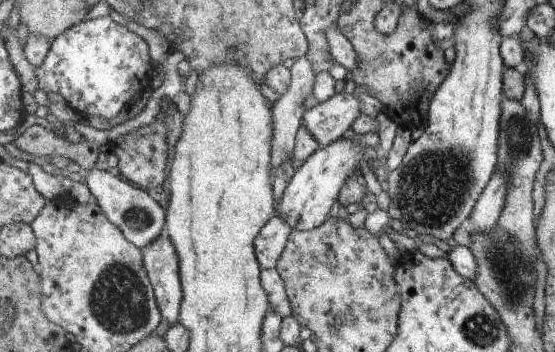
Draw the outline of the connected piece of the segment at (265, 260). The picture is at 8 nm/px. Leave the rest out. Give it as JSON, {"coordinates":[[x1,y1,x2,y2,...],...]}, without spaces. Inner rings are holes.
{"coordinates":[[274,214,261,229,254,242,259,264,263,269,275,269,279,258,285,252,292,226,279,214]]}

